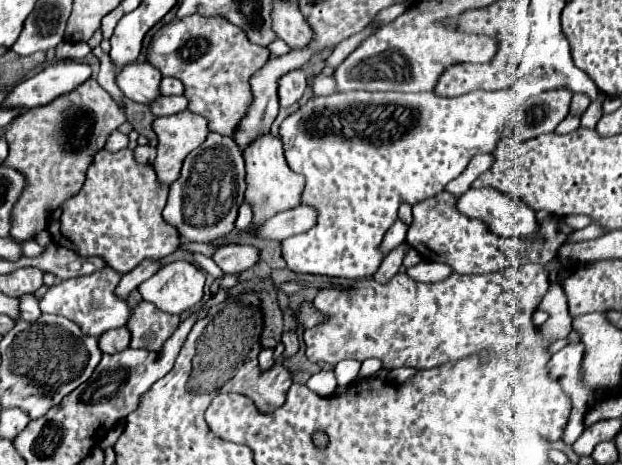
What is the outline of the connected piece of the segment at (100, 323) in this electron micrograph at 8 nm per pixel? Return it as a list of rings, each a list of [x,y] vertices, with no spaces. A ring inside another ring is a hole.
[[[109,267],[85,277],[59,281],[41,297],[41,311],[67,317],[73,323],[77,323],[85,335],[93,335],[93,337],[99,337],[107,329],[123,327],[131,315],[131,309],[127,301],[121,301],[113,295],[113,289],[119,283],[119,277],[121,275]]]

